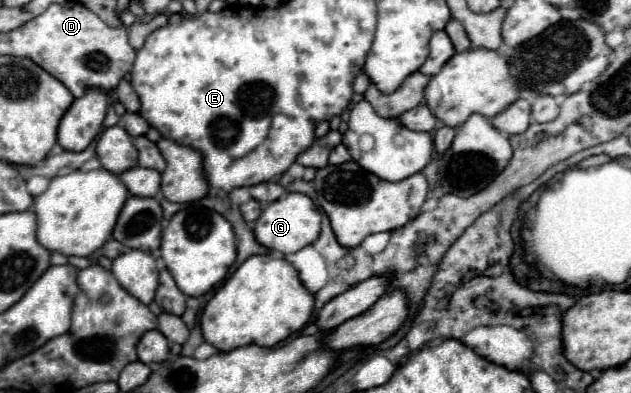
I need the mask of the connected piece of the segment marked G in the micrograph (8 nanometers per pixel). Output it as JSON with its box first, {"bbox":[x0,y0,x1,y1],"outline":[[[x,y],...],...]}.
{"bbox":[254,193,320,255],"outline":[[[286,193],[278,201],[270,203],[262,211],[258,221],[254,223],[256,241],[260,245],[274,249],[274,251],[280,251],[284,255],[296,253],[296,251],[304,249],[306,245],[314,243],[318,239],[318,233],[320,233],[320,211],[312,203],[312,199],[302,193]]]}

